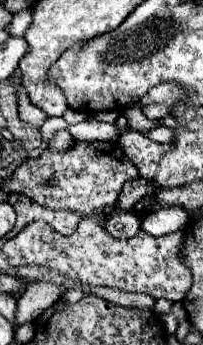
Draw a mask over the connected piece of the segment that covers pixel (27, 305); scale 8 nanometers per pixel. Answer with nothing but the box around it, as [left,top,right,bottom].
[16,281,64,327]

